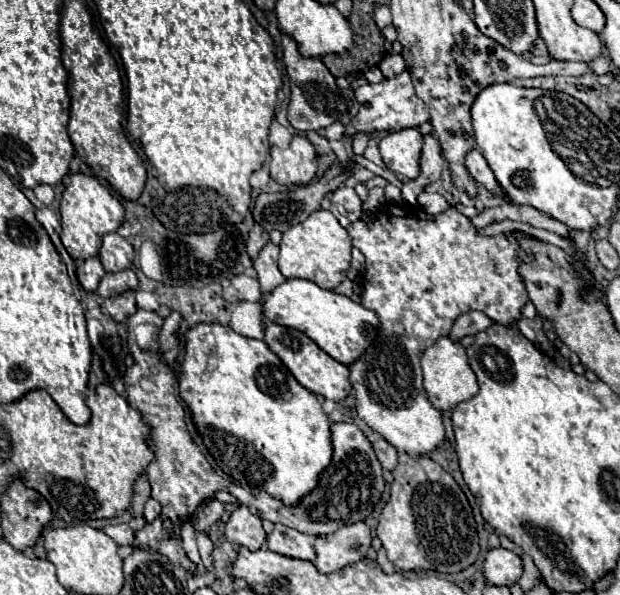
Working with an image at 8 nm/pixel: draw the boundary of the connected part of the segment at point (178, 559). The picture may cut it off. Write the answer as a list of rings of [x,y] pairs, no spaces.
[[[164,540],[164,542],[160,542],[158,552],[164,554],[164,556],[168,556],[174,564],[180,564],[184,570],[188,570],[188,572],[194,570],[194,564],[188,560],[188,556],[186,556],[180,540]]]

